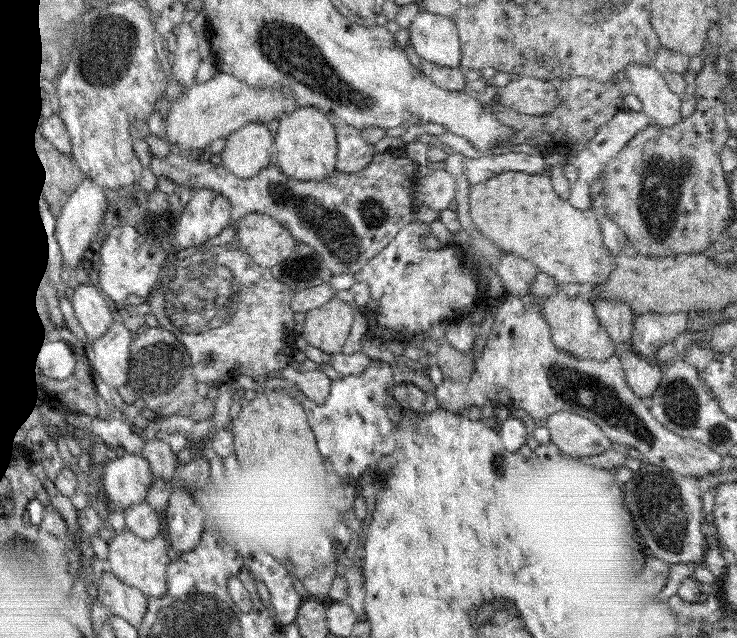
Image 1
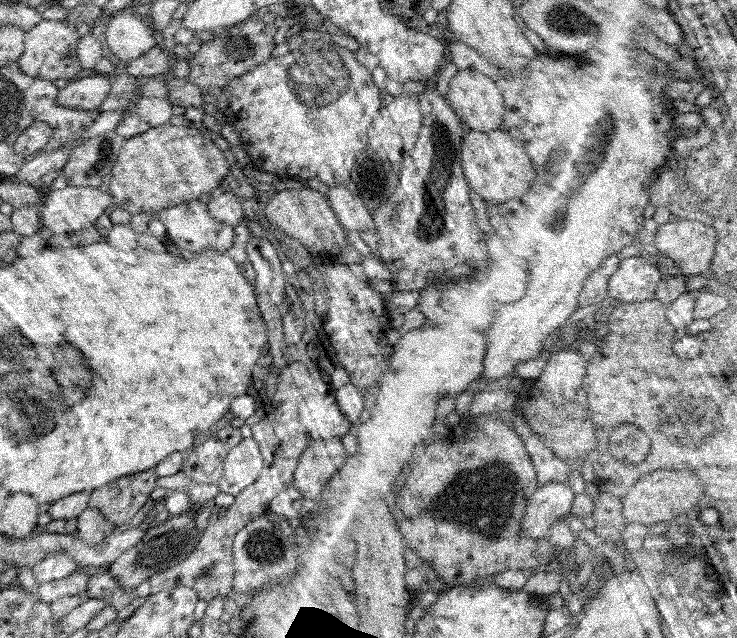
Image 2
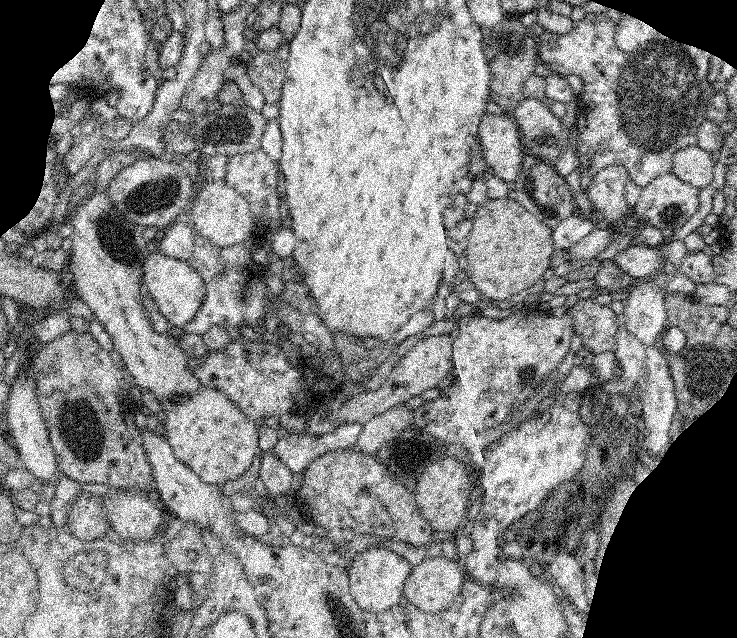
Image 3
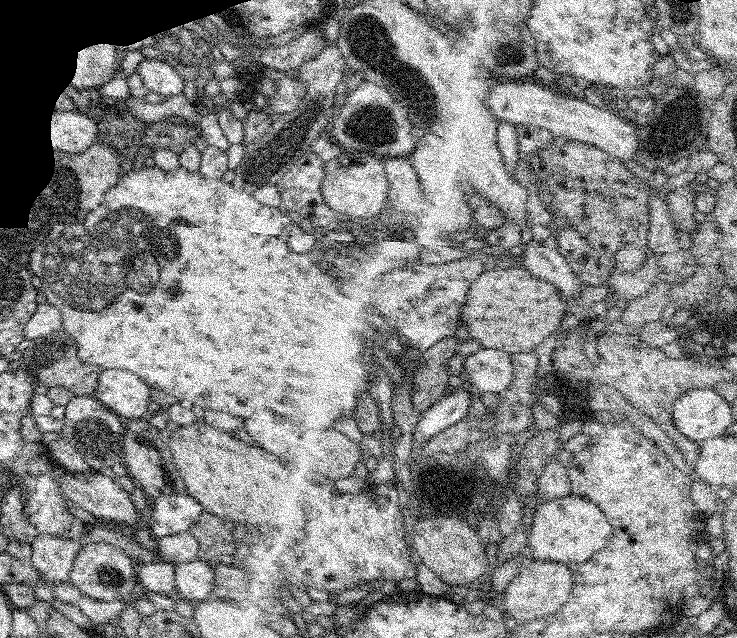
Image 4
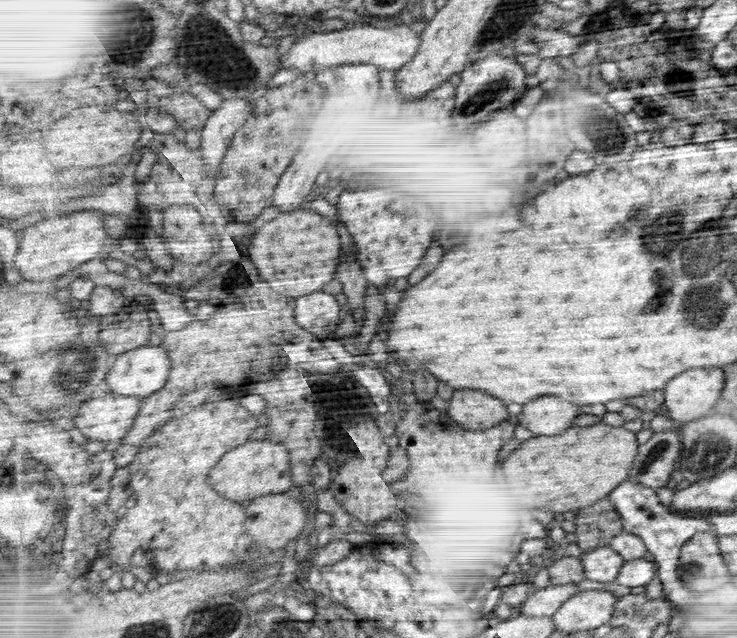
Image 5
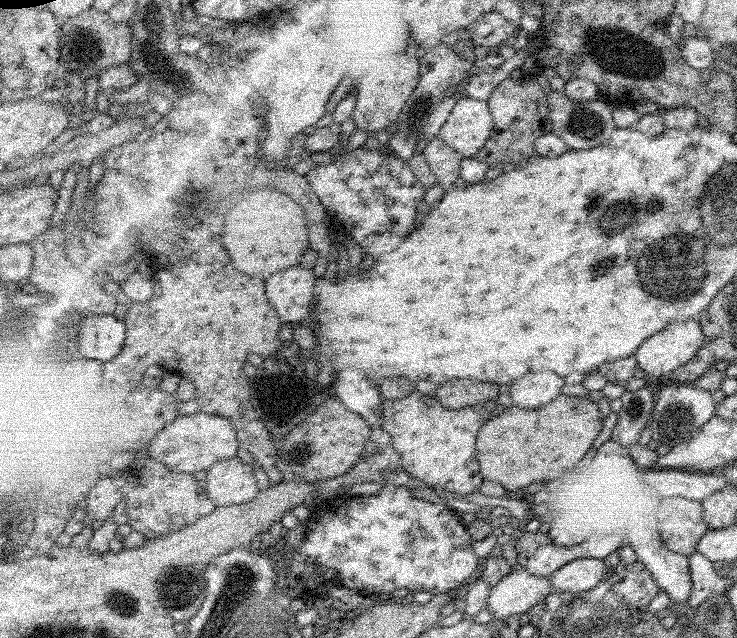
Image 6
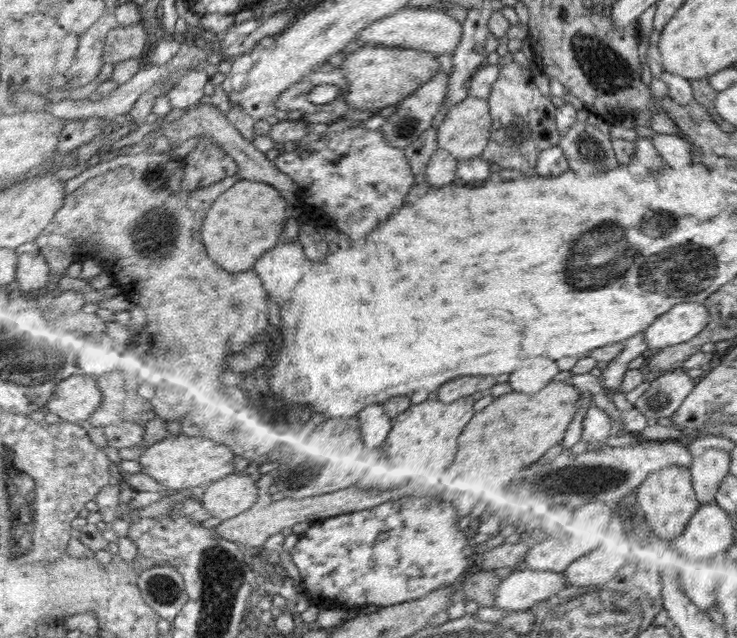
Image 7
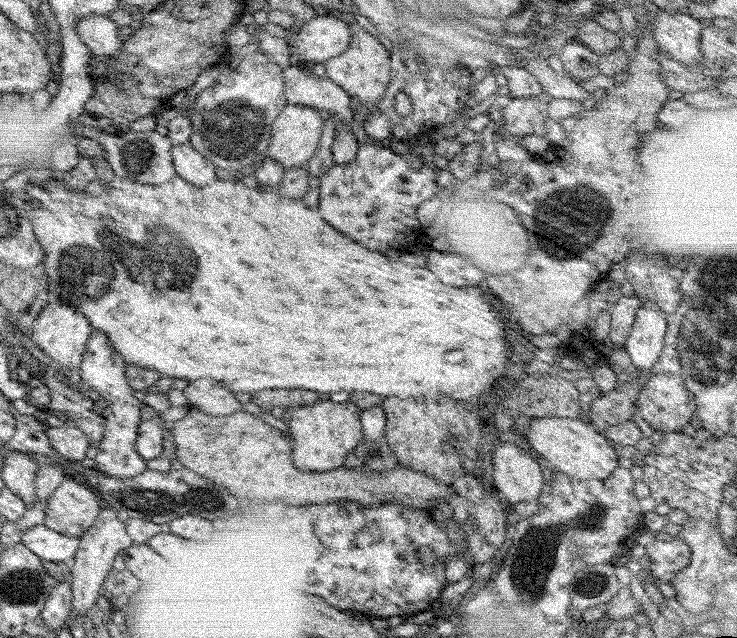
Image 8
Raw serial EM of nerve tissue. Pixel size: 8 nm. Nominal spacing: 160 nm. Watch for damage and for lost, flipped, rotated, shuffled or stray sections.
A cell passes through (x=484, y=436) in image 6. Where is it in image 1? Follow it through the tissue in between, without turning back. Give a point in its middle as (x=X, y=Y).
(x=276, y=450)

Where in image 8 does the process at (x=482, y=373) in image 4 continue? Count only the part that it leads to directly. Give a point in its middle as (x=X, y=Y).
(x=456, y=273)

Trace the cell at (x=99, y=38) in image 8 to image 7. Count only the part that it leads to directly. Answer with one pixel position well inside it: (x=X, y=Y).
(x=625, y=11)

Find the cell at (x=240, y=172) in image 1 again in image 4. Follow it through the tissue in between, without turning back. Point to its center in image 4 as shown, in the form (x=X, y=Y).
(x=538, y=589)

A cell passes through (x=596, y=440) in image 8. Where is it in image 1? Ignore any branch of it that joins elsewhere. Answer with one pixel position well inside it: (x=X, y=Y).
(x=306, y=144)

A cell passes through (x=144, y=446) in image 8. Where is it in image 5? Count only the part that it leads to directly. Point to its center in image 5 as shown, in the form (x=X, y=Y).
(x=665, y=533)

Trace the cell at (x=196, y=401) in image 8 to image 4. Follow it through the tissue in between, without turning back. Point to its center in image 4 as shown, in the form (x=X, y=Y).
(x=276, y=435)

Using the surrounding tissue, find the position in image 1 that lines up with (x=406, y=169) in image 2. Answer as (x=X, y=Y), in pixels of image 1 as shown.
(x=305, y=227)

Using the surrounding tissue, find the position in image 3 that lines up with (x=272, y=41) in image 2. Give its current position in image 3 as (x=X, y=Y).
(x=589, y=353)

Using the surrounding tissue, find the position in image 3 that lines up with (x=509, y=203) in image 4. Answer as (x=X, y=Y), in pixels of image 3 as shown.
(x=132, y=349)

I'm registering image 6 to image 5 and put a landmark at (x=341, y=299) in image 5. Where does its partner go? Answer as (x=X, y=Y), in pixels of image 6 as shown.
(x=319, y=280)

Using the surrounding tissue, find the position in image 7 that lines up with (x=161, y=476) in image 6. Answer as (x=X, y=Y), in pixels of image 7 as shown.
(x=165, y=487)

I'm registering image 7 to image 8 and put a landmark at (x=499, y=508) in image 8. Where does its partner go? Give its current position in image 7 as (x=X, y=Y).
(x=246, y=520)

